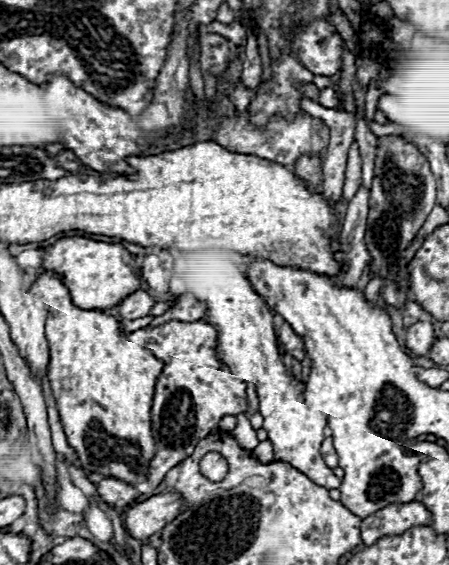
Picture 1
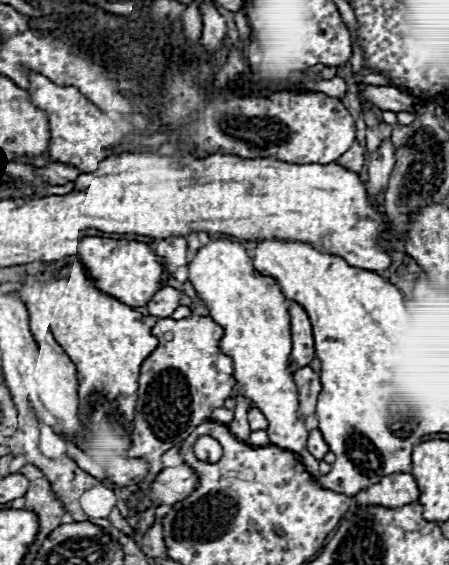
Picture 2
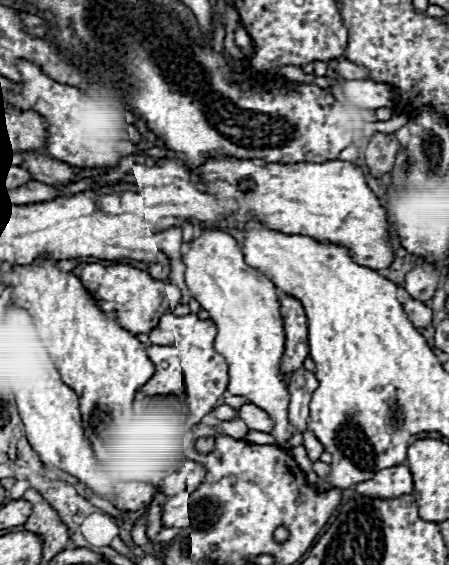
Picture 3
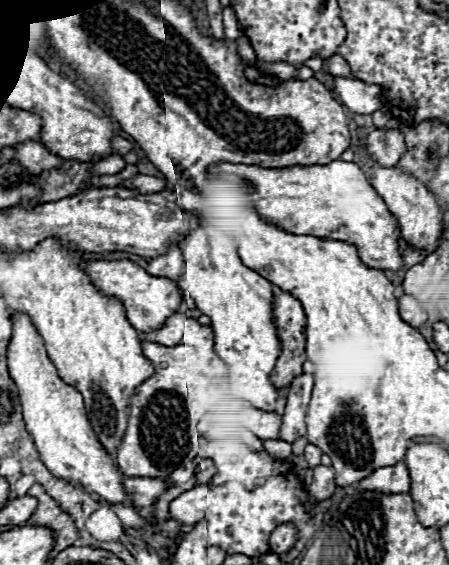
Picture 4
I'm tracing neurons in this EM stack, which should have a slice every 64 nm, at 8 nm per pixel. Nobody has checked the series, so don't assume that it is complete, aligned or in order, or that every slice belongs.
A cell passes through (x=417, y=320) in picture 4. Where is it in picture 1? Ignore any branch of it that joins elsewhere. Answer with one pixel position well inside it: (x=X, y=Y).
(x=420, y=338)

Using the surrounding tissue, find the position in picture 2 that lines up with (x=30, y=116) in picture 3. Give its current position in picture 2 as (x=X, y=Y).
(x=25, y=113)

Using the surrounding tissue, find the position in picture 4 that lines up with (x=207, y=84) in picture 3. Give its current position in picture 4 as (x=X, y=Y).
(x=206, y=86)

